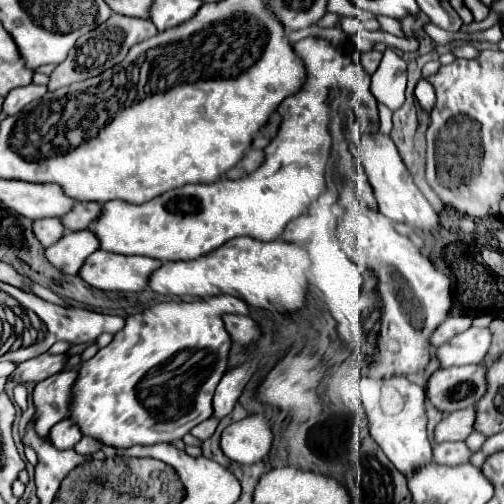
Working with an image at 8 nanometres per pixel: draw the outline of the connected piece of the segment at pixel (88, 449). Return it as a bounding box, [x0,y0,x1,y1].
[74,436,104,456]

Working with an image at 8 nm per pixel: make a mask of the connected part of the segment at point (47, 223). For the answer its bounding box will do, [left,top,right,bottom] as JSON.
[34,218,64,246]

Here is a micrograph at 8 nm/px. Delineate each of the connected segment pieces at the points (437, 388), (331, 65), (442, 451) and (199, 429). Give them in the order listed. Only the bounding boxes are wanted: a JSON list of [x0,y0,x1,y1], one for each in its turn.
[[426,364,486,414],[92,38,380,262],[434,442,472,464],[190,418,218,440]]

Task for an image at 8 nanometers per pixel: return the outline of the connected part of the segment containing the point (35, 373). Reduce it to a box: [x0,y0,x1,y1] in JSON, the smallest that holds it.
[12,354,68,382]

